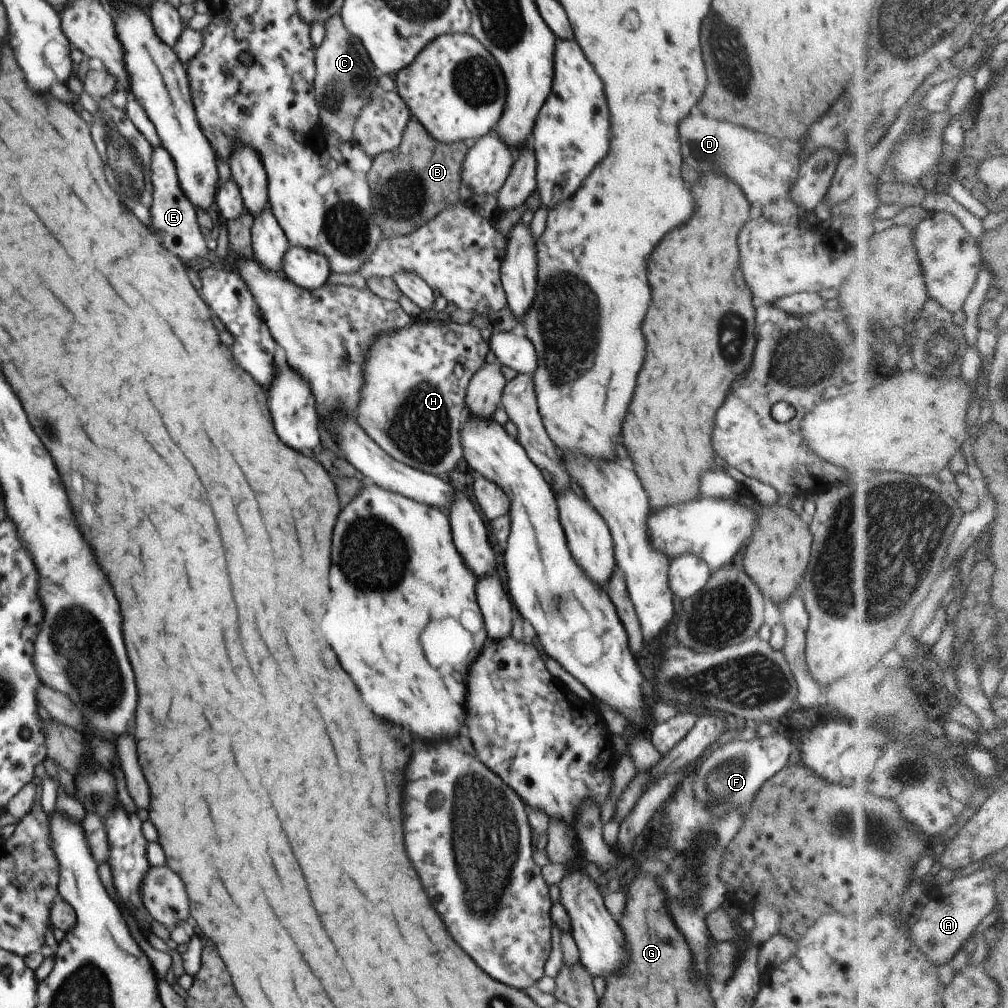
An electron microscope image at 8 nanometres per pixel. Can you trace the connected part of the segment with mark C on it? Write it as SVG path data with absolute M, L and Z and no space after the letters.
M340 13L331 16L330 19L325 20L325 37L317 48L315 54L316 74L314 79L315 101L319 106L320 123L326 126L326 130L330 129L339 134L344 142L352 142L353 126L356 115L359 110L362 110L364 105L374 94L380 91L378 86L378 72L369 57L368 51L364 48L362 41L351 34L344 26Z

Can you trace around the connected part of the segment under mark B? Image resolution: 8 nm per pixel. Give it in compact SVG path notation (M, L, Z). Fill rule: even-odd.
M411 117L400 144L394 150L375 156L366 174L373 198L373 219L382 229L383 238L409 235L430 222L439 212L463 202L458 189L462 183L461 170L468 151L464 141L437 141L418 120Z

